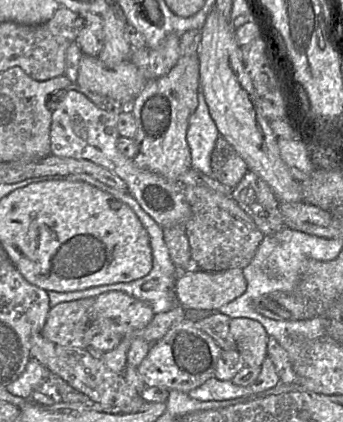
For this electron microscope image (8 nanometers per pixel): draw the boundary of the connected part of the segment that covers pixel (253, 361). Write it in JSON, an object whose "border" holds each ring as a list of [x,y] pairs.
{"border":[[[239,317],[232,318],[230,334],[246,367],[259,367],[267,358],[268,333],[256,320]]]}

